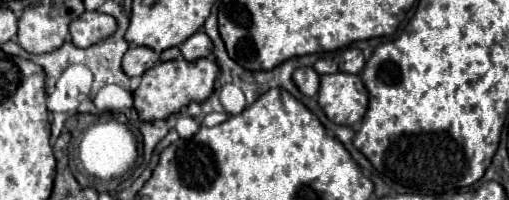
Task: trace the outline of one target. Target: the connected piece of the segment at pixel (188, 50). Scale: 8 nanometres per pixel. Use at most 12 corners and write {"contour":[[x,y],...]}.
{"contour":[[207,33],[191,35],[179,49],[187,61],[209,57]]}

